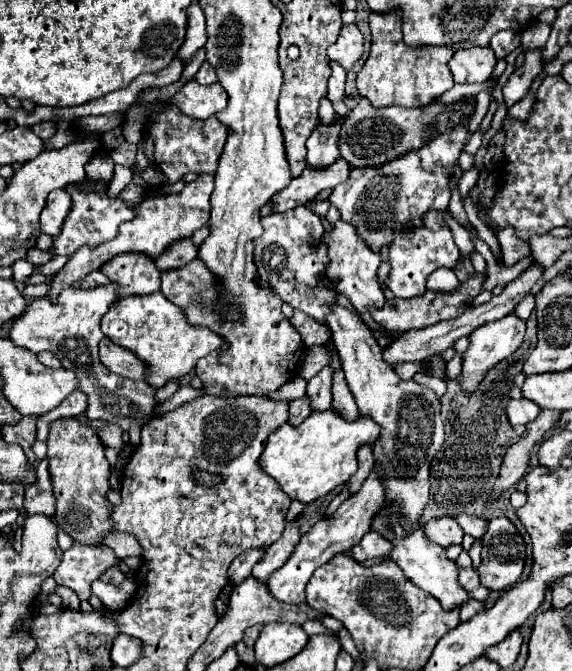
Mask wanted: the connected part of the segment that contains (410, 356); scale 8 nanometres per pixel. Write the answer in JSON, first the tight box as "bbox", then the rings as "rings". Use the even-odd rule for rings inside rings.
{"bbox":[384,265,544,365],"rings":[[[532,265],[532,267],[528,267],[528,269],[524,271],[524,275],[520,275],[520,277],[514,279],[514,281],[510,281],[510,283],[504,287],[504,291],[502,291],[498,297],[492,297],[488,303],[484,303],[484,305],[480,305],[480,307],[468,307],[468,311],[466,311],[464,315],[458,315],[456,319],[450,319],[450,321],[444,321],[444,323],[436,323],[436,325],[432,325],[432,327],[428,327],[428,329],[422,329],[422,331],[408,331],[406,335],[396,337],[394,343],[384,351],[384,359],[386,359],[390,365],[394,365],[394,363],[398,363],[398,361],[400,361],[400,363],[404,363],[404,361],[422,361],[422,359],[428,359],[428,357],[434,355],[434,353],[442,353],[444,349],[452,347],[452,345],[456,343],[456,339],[468,337],[474,329],[482,327],[484,323],[488,323],[488,321],[498,321],[500,317],[510,315],[512,309],[514,309],[514,305],[516,305],[518,301],[522,301],[522,299],[530,293],[532,285],[542,277],[542,271],[544,271],[544,269],[542,269],[540,265]]]}

